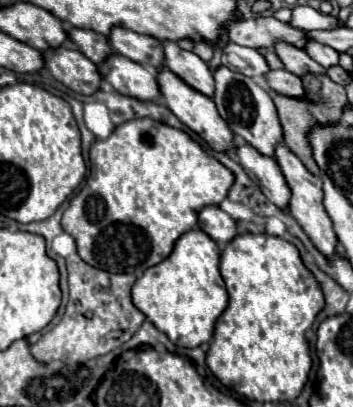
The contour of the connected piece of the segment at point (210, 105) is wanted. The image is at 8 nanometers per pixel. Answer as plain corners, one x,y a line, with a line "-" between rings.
158,68
156,72
156,80
158,80
158,86
160,86
160,94
164,98
164,104
174,112
174,116
186,124
190,130
194,130
198,136
202,136
214,150
230,150
234,148
234,140
232,140
232,132
228,128
228,124
220,118
214,102
206,96
206,94
200,94
198,90
192,90
192,86
188,86
180,76
172,74
170,70
166,68

